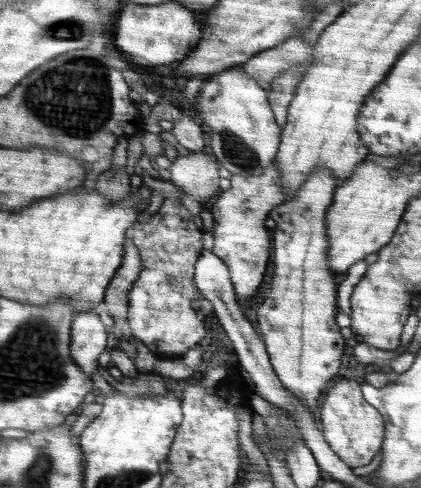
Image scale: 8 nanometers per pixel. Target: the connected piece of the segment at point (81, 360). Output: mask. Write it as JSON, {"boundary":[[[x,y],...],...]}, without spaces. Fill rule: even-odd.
{"boundary":[[[95,310],[75,315],[71,325],[72,358],[79,368],[90,377],[99,366],[99,357],[104,353],[110,330],[98,317]]]}

